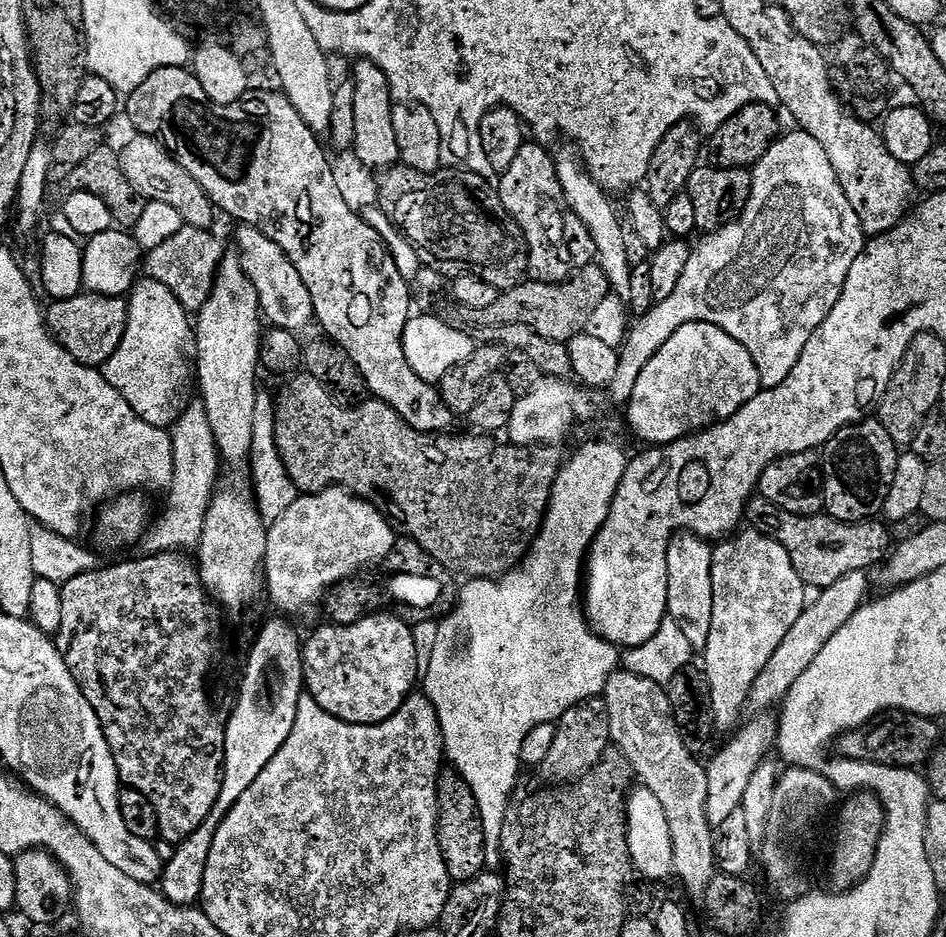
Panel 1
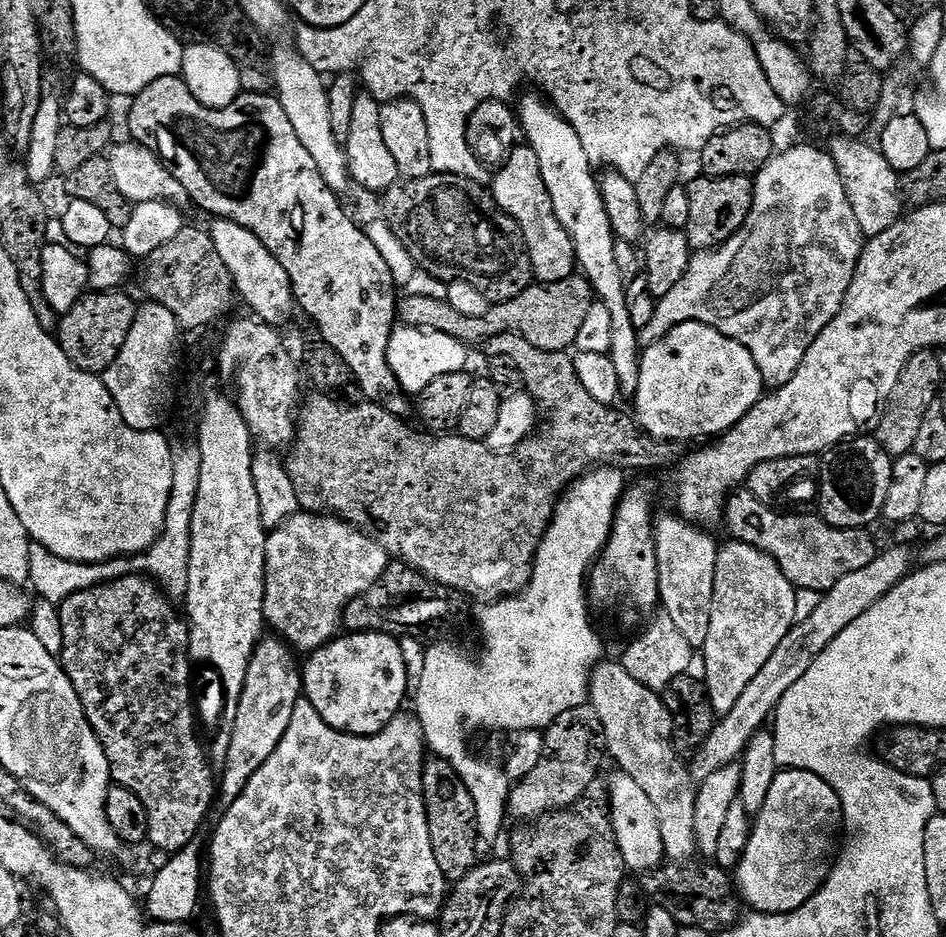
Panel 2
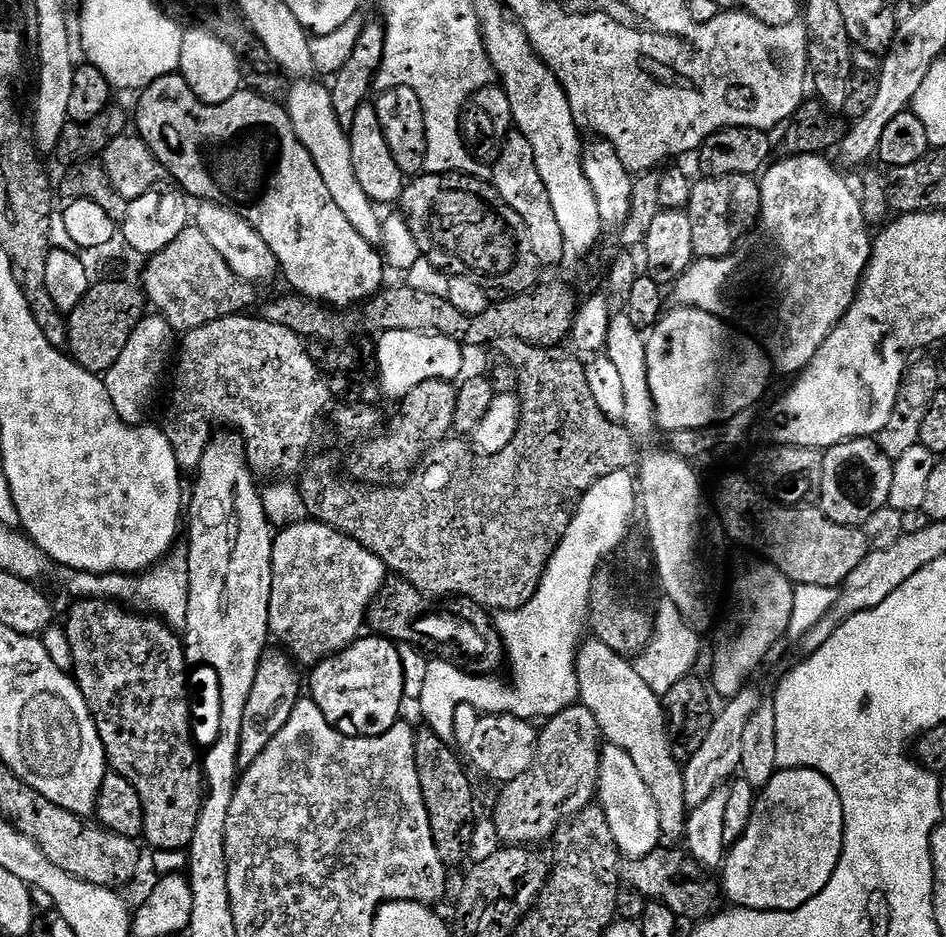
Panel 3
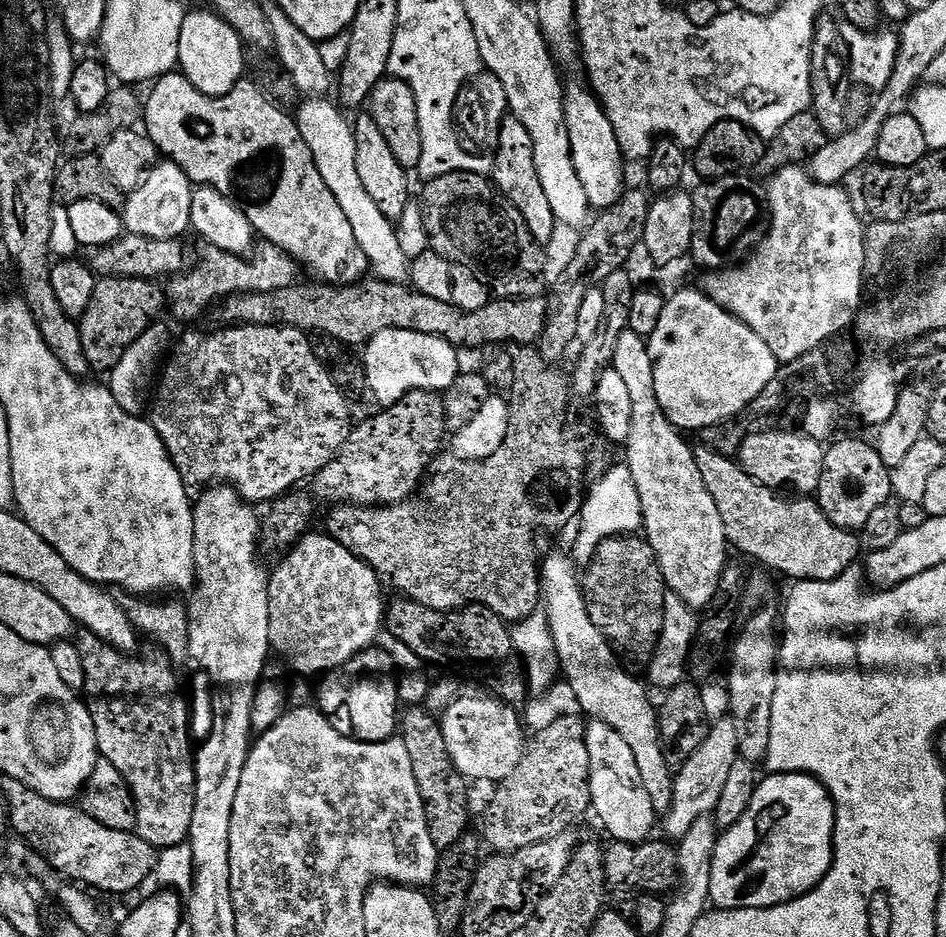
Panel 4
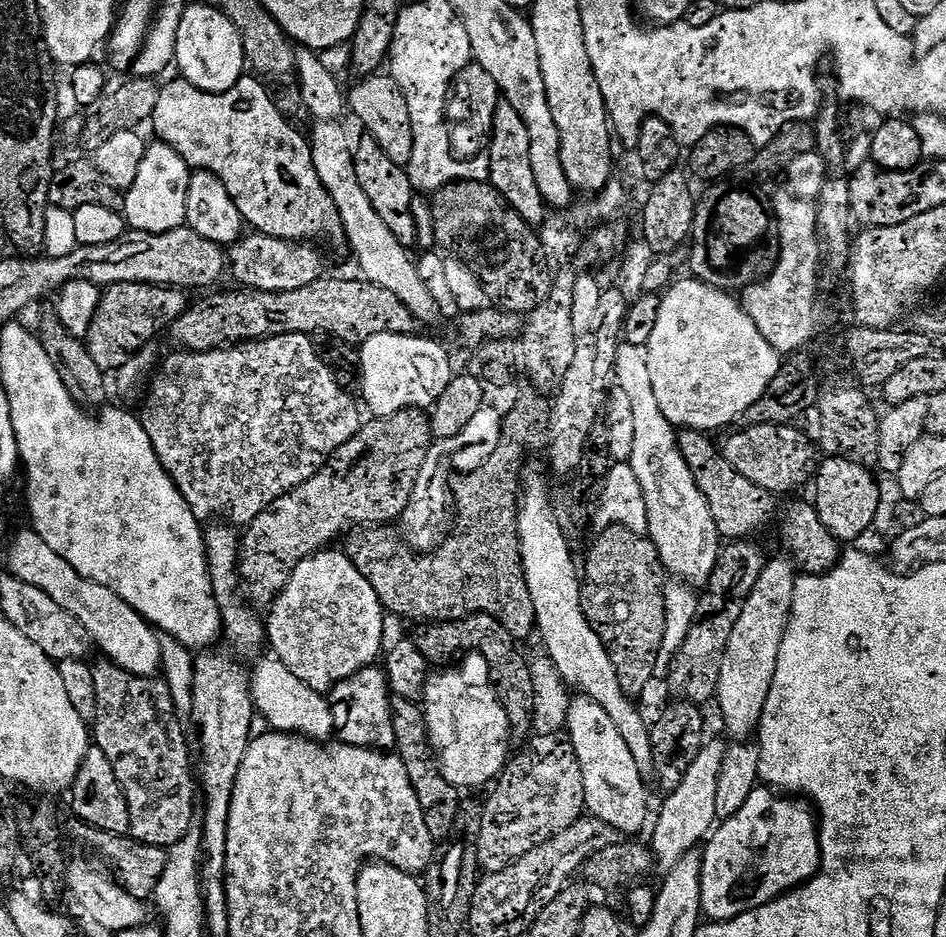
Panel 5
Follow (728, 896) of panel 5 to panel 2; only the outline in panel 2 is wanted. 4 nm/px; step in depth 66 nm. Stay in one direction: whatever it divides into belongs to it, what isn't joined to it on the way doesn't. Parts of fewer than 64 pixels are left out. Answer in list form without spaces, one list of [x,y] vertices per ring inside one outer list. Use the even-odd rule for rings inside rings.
[[[801,768],[777,772],[774,786],[770,786],[770,794],[766,794],[766,802],[762,802],[762,810],[755,813],[740,864],[734,869],[735,886],[743,903],[757,912],[793,912],[810,902],[833,867],[836,839],[842,836],[843,822],[842,802],[821,776]]]

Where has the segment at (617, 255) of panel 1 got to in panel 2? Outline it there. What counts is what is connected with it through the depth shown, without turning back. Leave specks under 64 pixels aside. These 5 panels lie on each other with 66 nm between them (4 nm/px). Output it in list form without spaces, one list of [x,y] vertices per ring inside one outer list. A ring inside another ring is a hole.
[[[543,95],[522,96],[519,97],[518,124],[523,139],[525,136],[527,147],[538,154],[538,164],[542,166],[542,178],[554,202],[554,212],[558,214],[558,222],[562,222],[564,229],[572,235],[582,274],[592,284],[593,293],[610,310],[614,338],[610,341],[608,355],[614,362],[614,370],[618,370],[621,393],[625,397],[635,397],[640,391],[640,333],[634,322],[630,322],[630,310],[626,306],[628,286],[615,258],[618,236],[614,231],[613,217],[606,214],[597,173],[592,173],[592,159],[586,154],[586,146],[582,146],[582,138],[578,138],[574,126]]]

